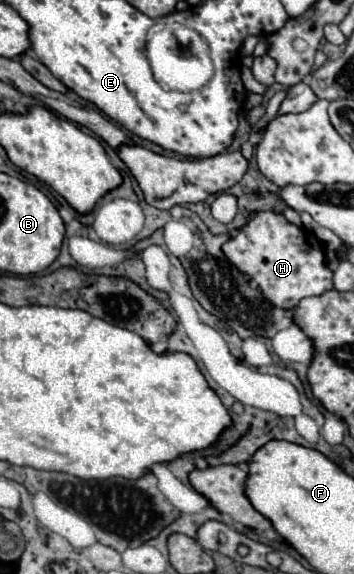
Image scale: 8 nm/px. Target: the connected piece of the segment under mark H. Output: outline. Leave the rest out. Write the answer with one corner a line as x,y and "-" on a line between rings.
267,211
253,213
251,221
223,245
227,259
257,281
263,295
277,307
293,311
301,299
321,295
331,289
333,273
325,265
323,247
311,241
305,229
291,225
283,215

